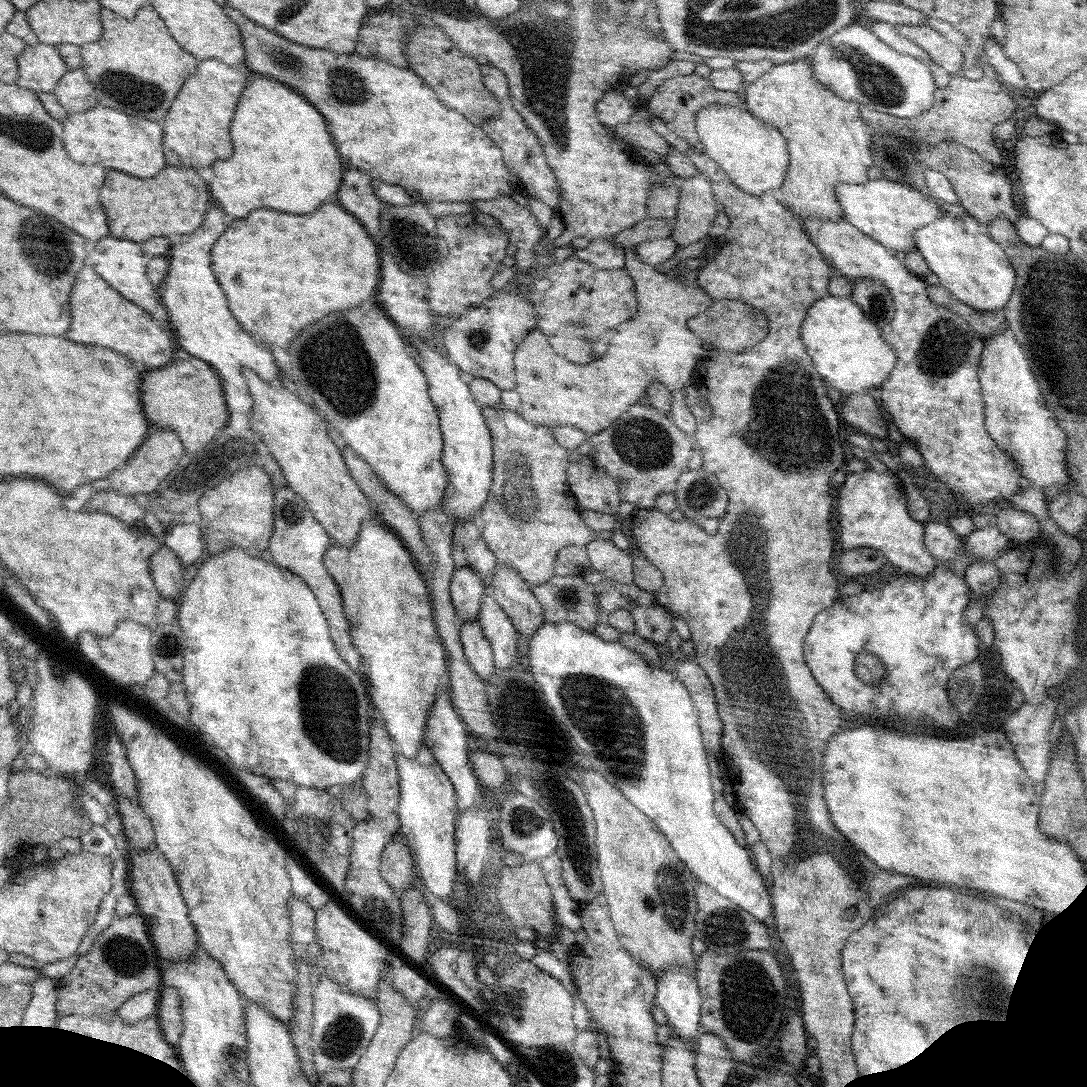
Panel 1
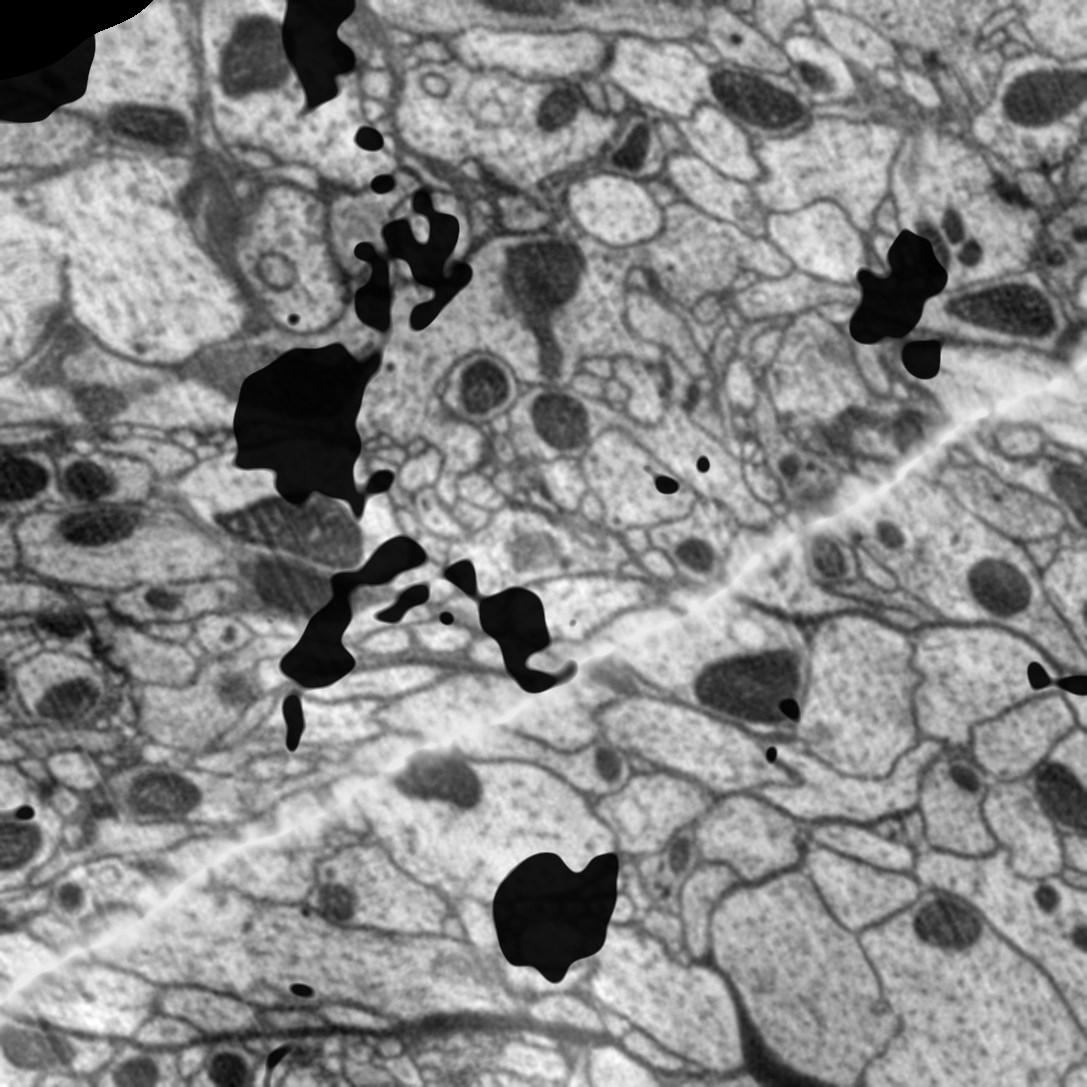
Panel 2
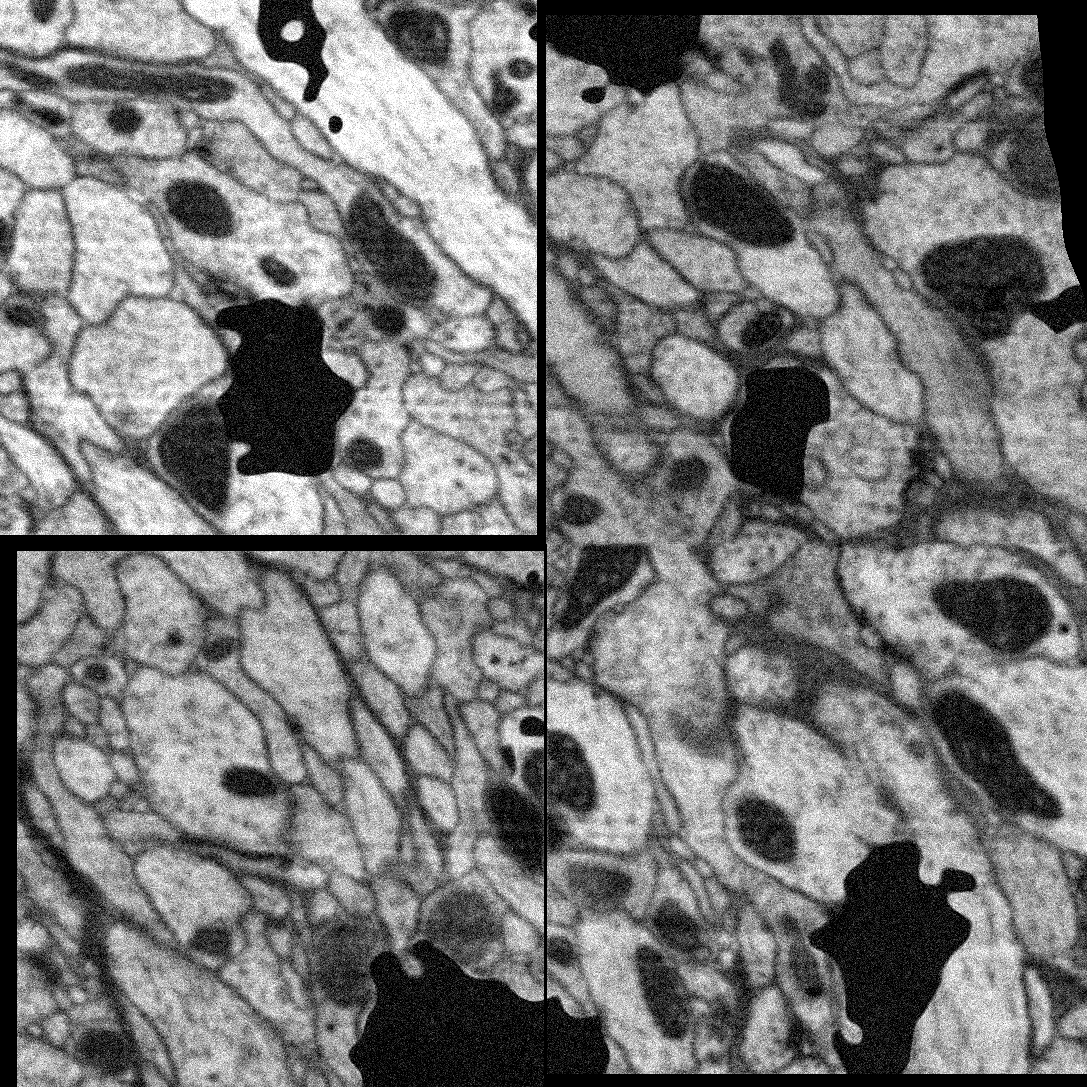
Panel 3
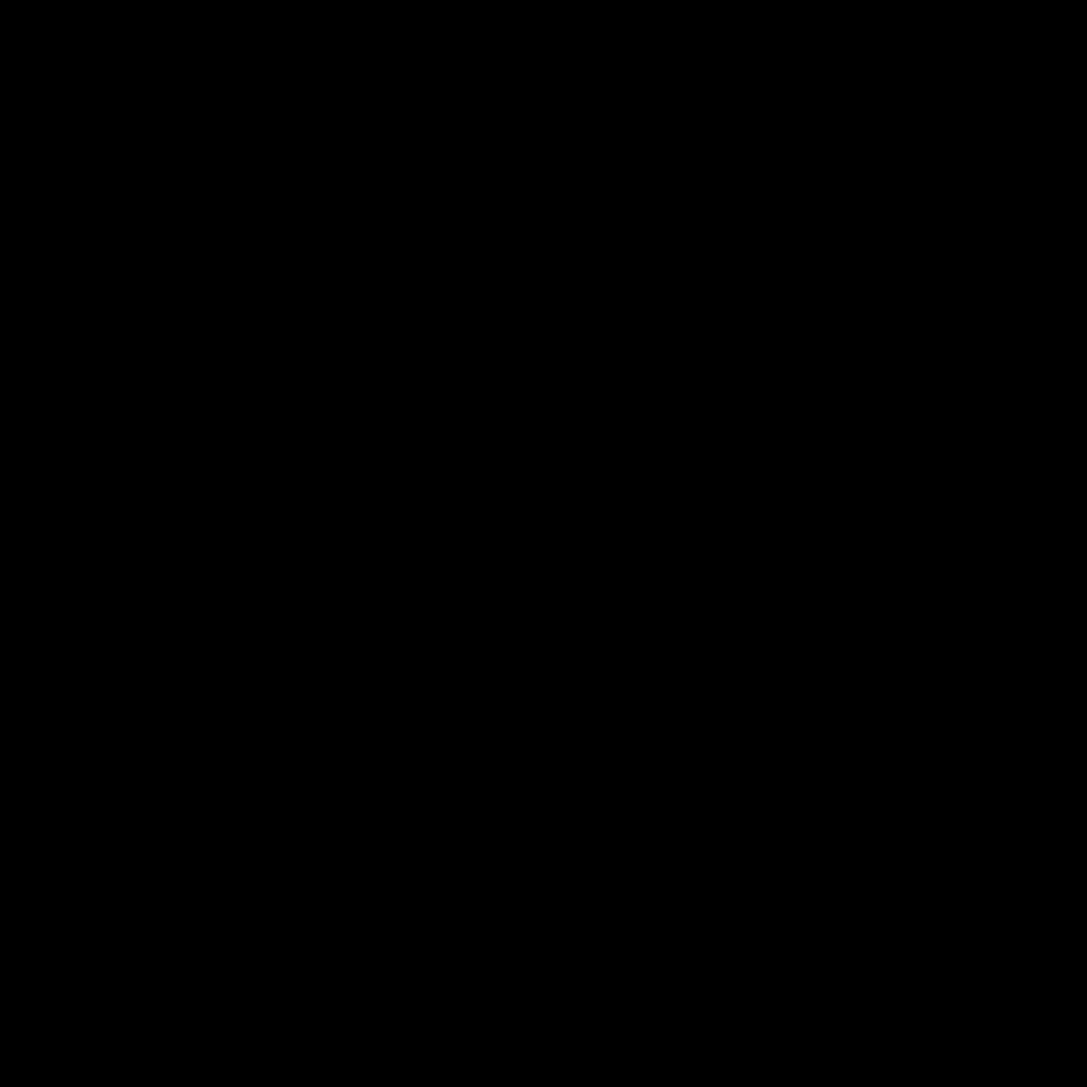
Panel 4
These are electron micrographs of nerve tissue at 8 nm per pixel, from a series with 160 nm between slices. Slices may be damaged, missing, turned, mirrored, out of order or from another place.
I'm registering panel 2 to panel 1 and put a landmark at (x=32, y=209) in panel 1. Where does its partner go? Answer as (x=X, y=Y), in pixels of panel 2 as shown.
(x=981, y=922)

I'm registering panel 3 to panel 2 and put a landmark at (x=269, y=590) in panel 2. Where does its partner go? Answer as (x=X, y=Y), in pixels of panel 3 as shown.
(x=529, y=860)

